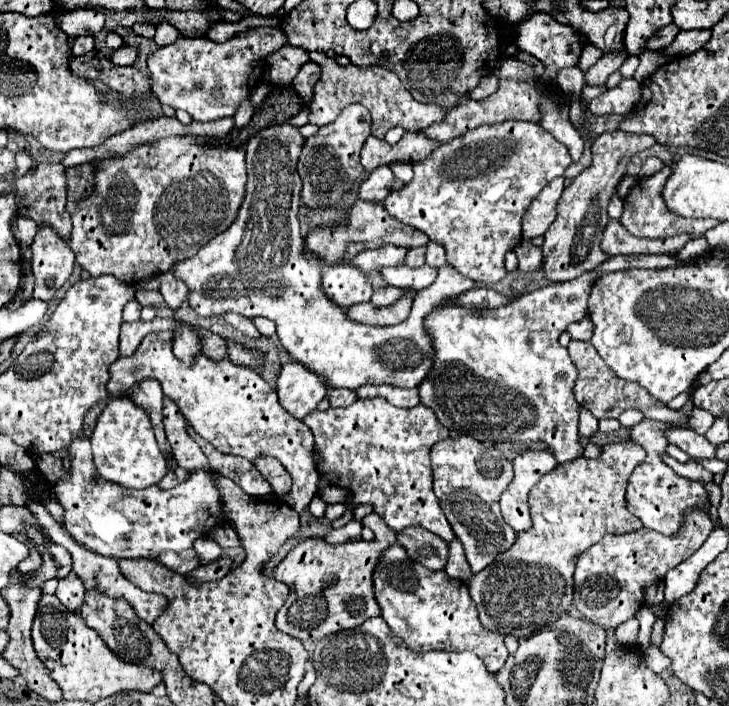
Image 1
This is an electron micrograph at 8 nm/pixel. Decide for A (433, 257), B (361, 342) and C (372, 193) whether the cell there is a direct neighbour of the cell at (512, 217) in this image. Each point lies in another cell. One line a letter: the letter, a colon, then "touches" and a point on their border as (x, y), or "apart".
A: touches (440, 246)
B: touches (461, 274)
C: touches (385, 196)

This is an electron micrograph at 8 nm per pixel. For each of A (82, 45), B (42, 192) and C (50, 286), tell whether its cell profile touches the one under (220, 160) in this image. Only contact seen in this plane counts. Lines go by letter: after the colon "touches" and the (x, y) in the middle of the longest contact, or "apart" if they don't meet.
A: apart
B: touches (70, 218)
C: touches (72, 249)

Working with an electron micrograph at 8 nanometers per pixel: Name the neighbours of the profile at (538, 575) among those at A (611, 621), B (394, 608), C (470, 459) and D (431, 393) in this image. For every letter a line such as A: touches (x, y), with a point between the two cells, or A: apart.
A: touches (592, 545)
B: touches (477, 614)
C: touches (497, 556)
D: touches (571, 460)

